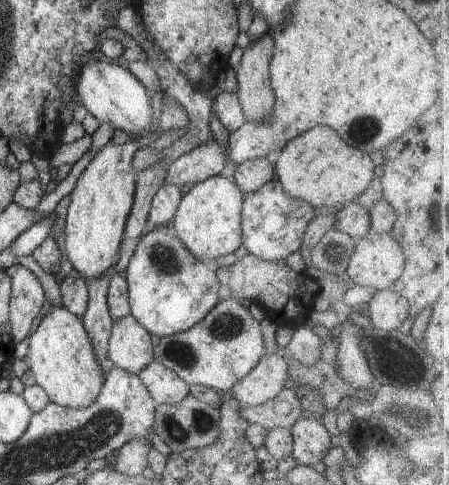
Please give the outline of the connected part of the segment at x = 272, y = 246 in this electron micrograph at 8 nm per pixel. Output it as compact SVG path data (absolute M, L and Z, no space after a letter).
M274 178L243 197L241 244L247 248L248 253L265 261L286 259L289 254L300 250L302 237L314 217L314 207L311 204L302 199L290 198L280 181Z

